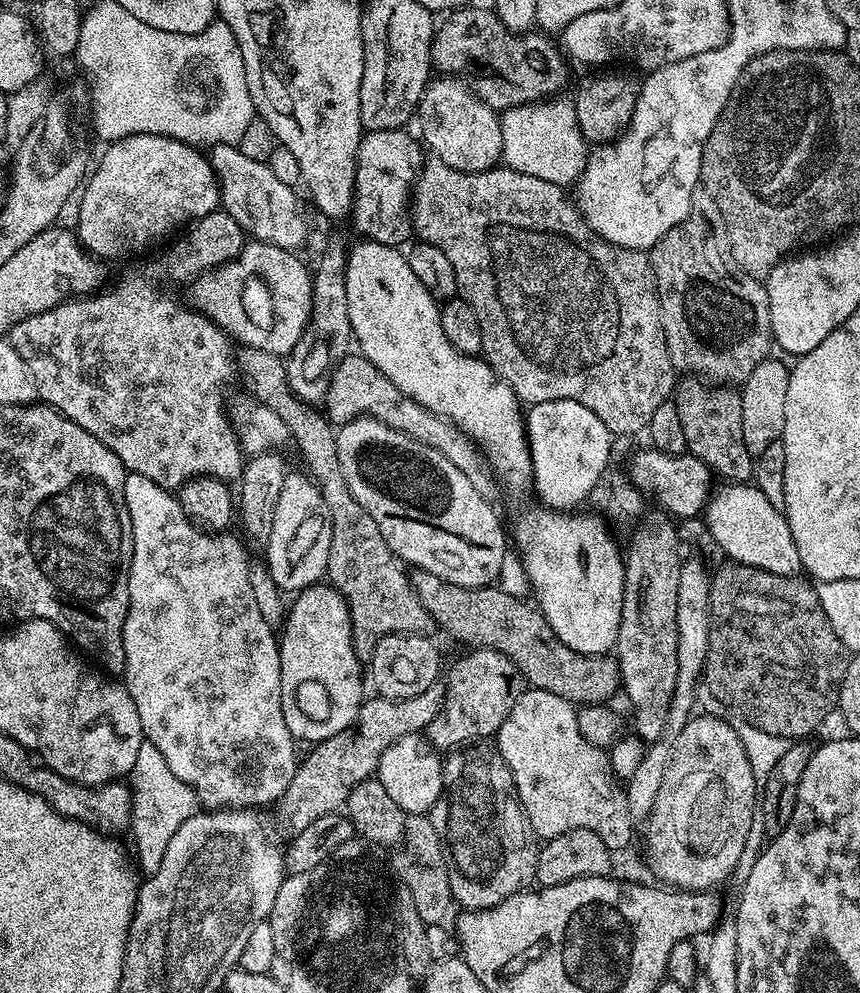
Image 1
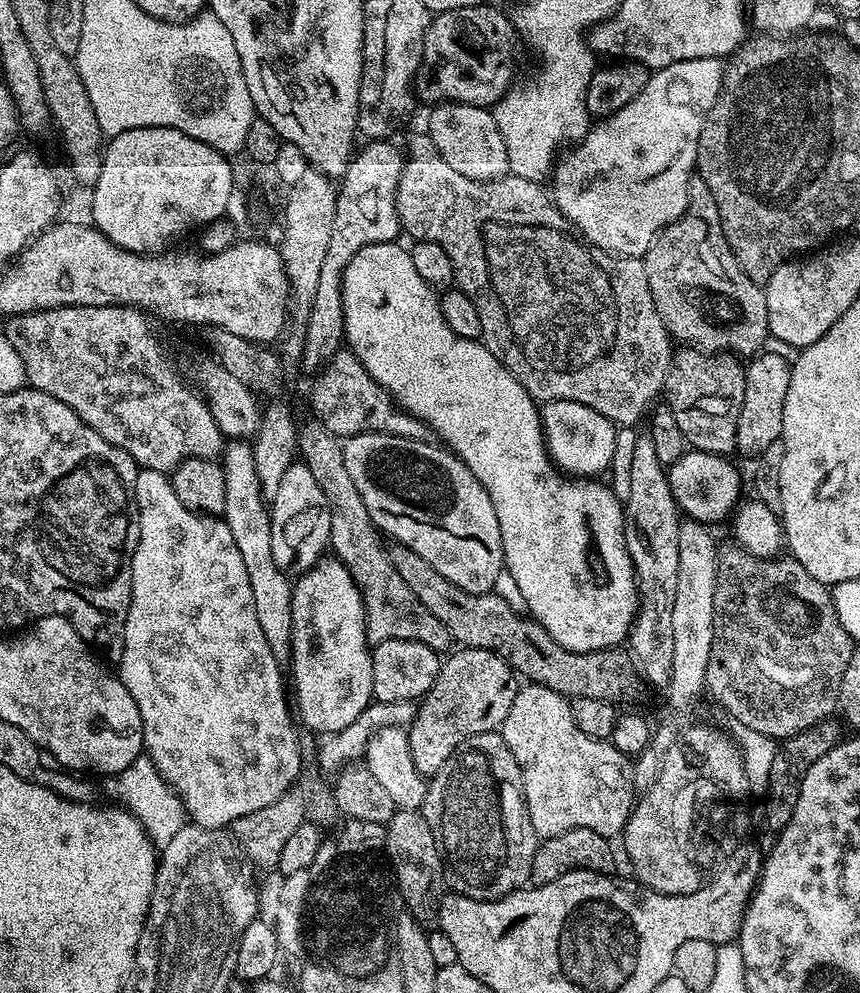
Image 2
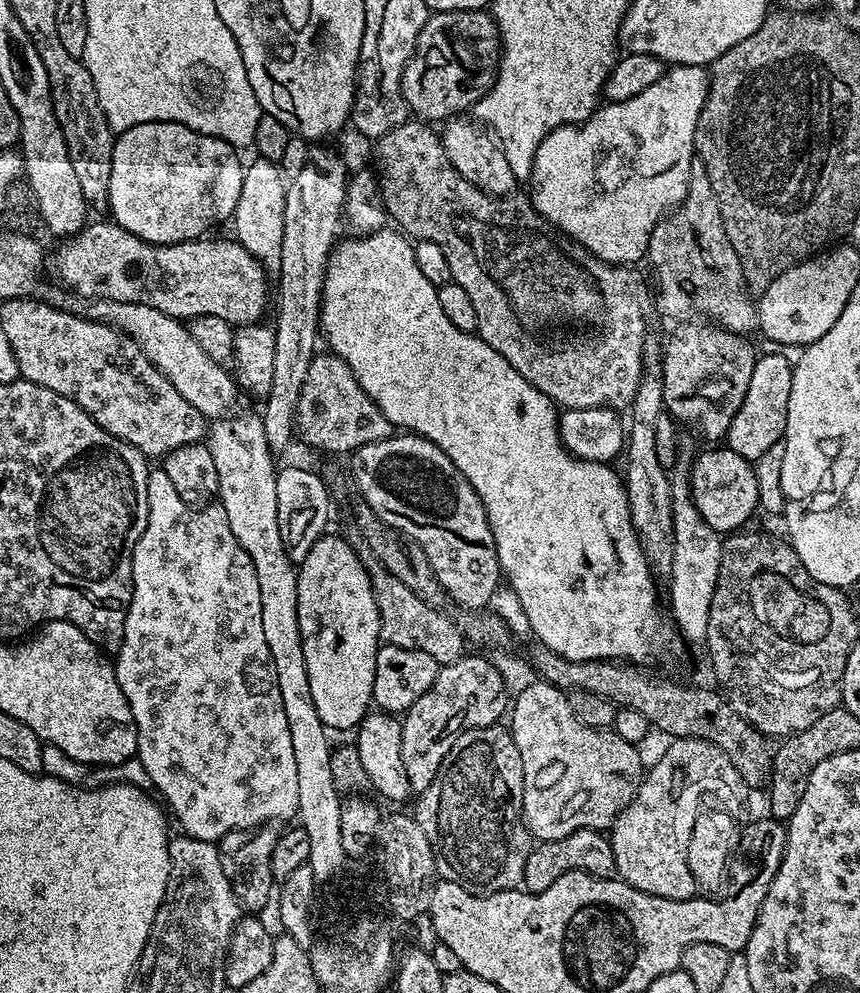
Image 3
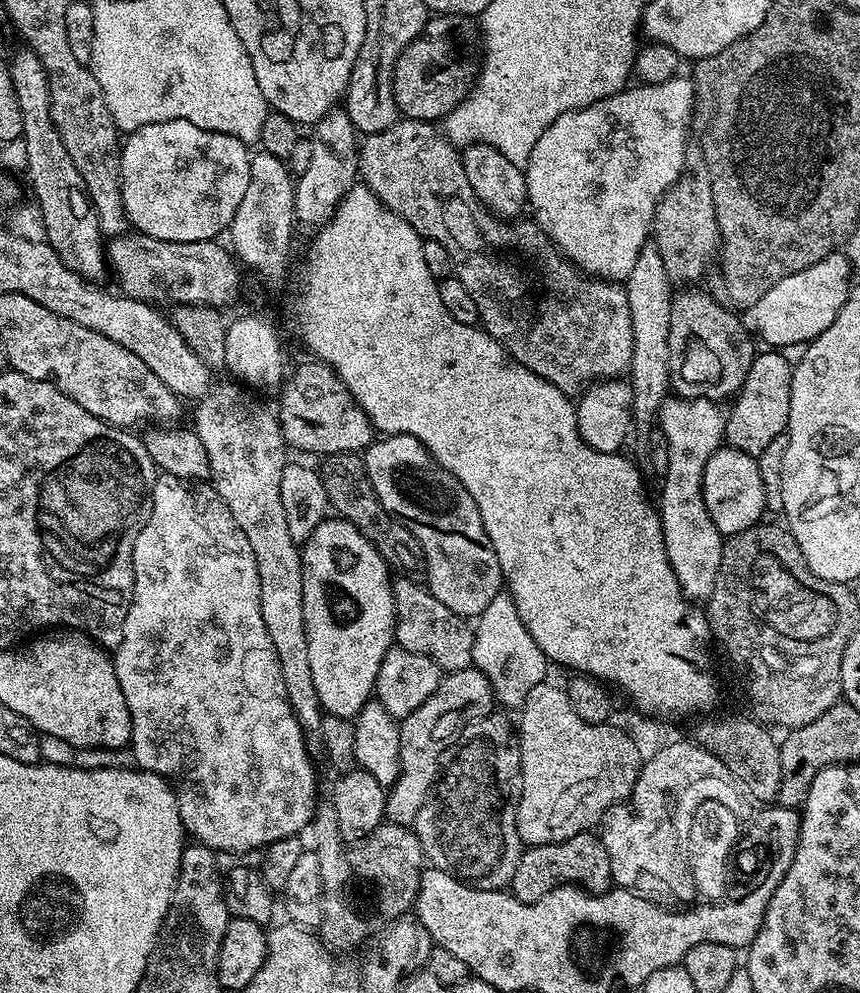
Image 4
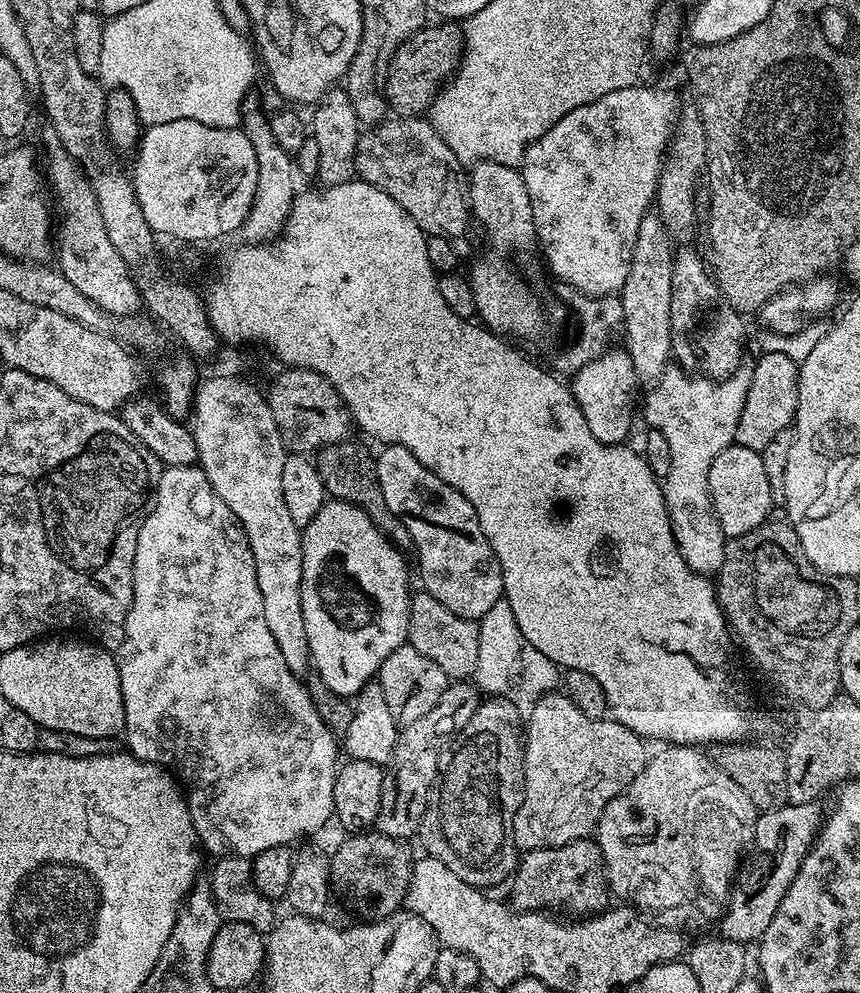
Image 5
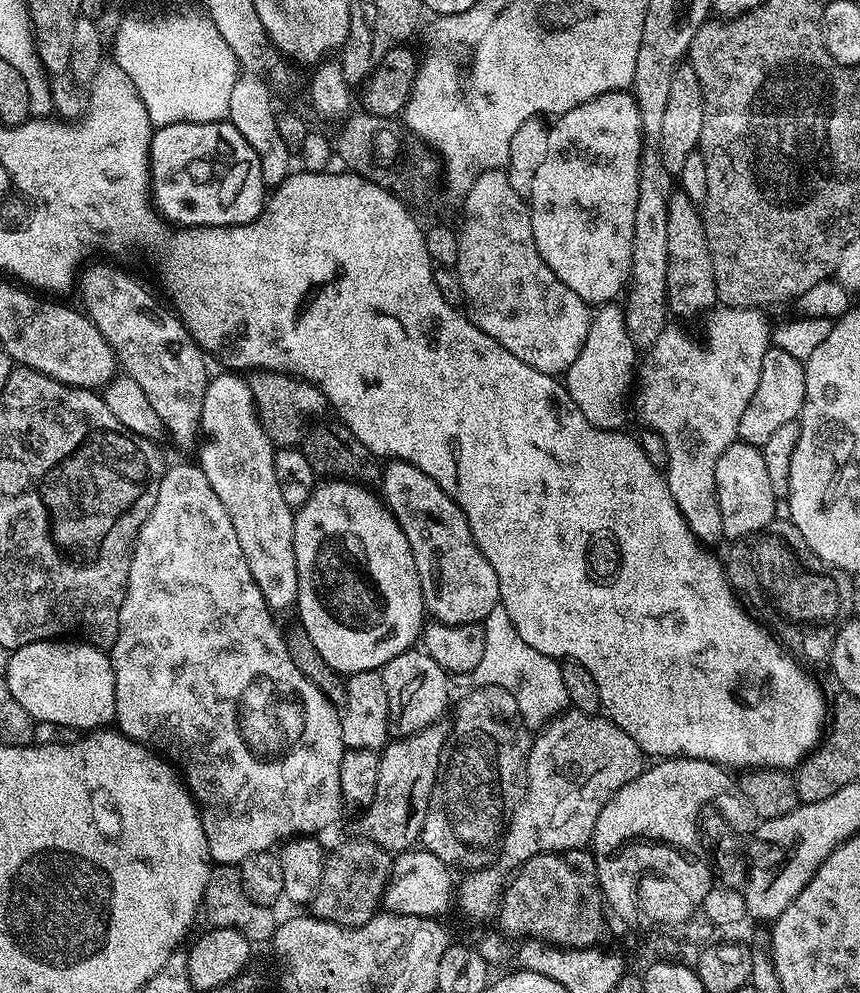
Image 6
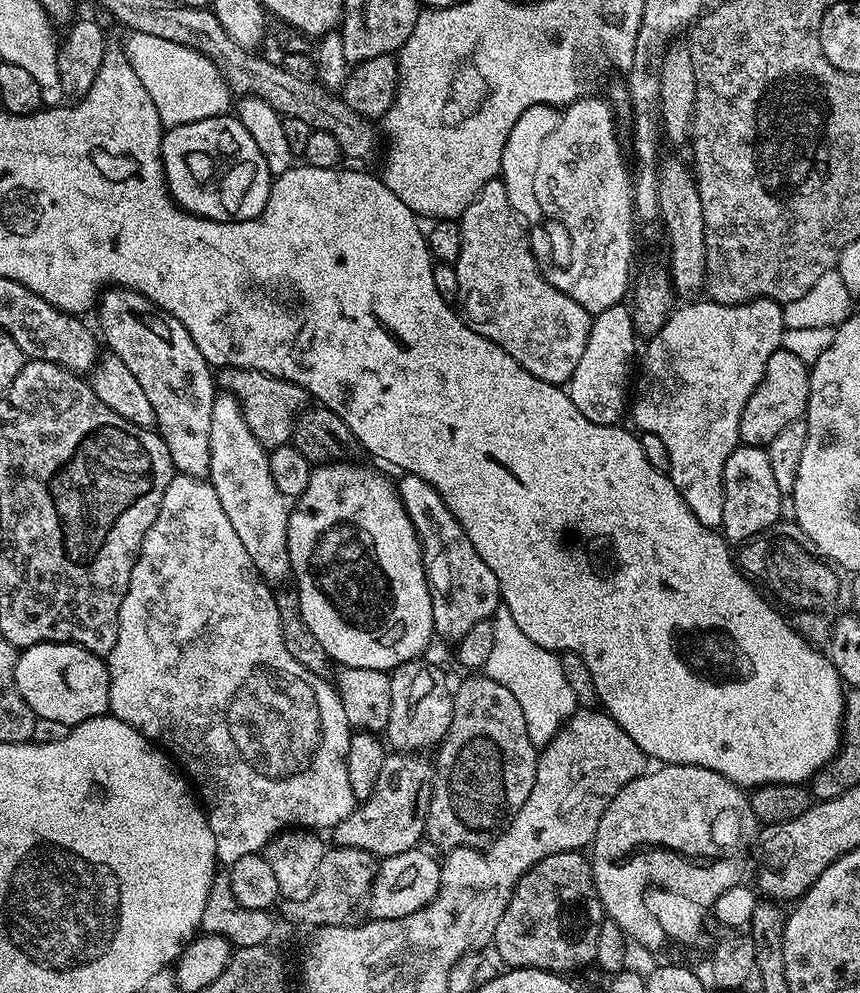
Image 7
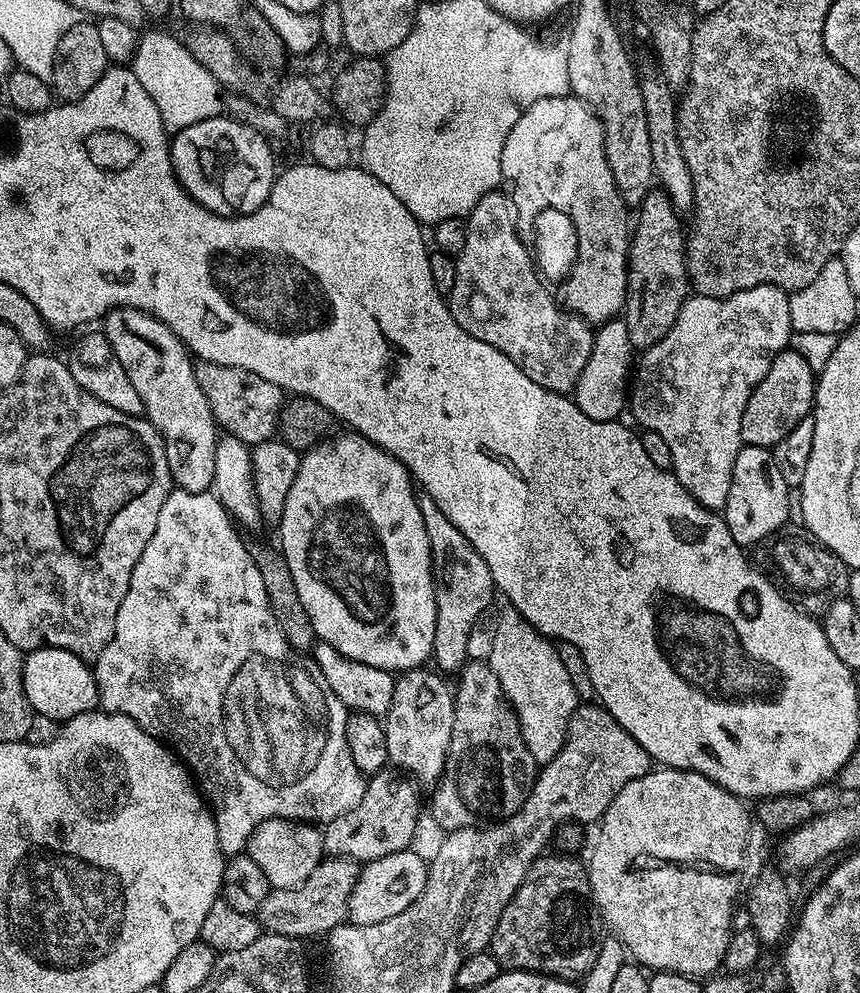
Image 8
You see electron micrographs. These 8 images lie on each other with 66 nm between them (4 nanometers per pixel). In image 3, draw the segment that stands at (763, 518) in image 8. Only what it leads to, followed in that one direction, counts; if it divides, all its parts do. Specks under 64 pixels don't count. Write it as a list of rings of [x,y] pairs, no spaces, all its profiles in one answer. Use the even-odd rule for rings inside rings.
[[[708,446],[696,461],[691,461],[688,486],[698,514],[706,518],[706,526],[721,534],[741,531],[747,525],[744,523],[760,508],[753,461],[742,458],[742,454],[734,454],[727,446]]]

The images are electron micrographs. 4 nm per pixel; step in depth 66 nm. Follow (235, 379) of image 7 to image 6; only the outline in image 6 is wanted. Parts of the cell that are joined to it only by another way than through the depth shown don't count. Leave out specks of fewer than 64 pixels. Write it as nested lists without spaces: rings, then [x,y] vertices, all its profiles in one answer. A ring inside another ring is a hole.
[[[256,370],[247,377],[252,397],[256,403],[256,413],[260,415],[262,426],[280,448],[291,448],[299,445],[308,431],[326,412],[326,401],[321,392],[303,378],[288,376],[285,372],[265,372]]]

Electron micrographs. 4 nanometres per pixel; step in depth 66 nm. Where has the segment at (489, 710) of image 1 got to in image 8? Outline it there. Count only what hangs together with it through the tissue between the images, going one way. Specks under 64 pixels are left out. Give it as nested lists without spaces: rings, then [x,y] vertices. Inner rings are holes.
[[[391,766],[371,773],[364,786],[362,802],[354,806],[354,810],[333,816],[323,825],[325,853],[329,857],[345,856],[357,862],[367,862],[411,849],[416,823],[420,820],[419,791],[415,780]]]

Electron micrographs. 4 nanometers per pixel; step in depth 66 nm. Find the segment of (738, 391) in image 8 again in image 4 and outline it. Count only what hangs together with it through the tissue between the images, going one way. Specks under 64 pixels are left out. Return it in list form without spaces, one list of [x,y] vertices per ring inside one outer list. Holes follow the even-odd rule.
[[[669,398],[660,406],[658,431],[666,434],[666,442],[670,446],[670,462],[662,473],[664,485],[660,488],[658,499],[660,525],[670,566],[685,596],[692,602],[707,601],[714,590],[718,566],[722,562],[725,537],[721,536],[718,526],[714,526],[710,510],[706,510],[706,502],[702,498],[702,474],[710,454],[717,452],[725,443],[727,421],[725,409],[710,400]]]

